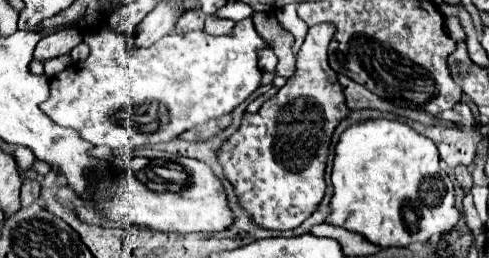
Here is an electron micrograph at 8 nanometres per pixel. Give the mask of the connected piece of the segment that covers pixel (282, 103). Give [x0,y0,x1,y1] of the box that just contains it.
[217,22,349,230]

